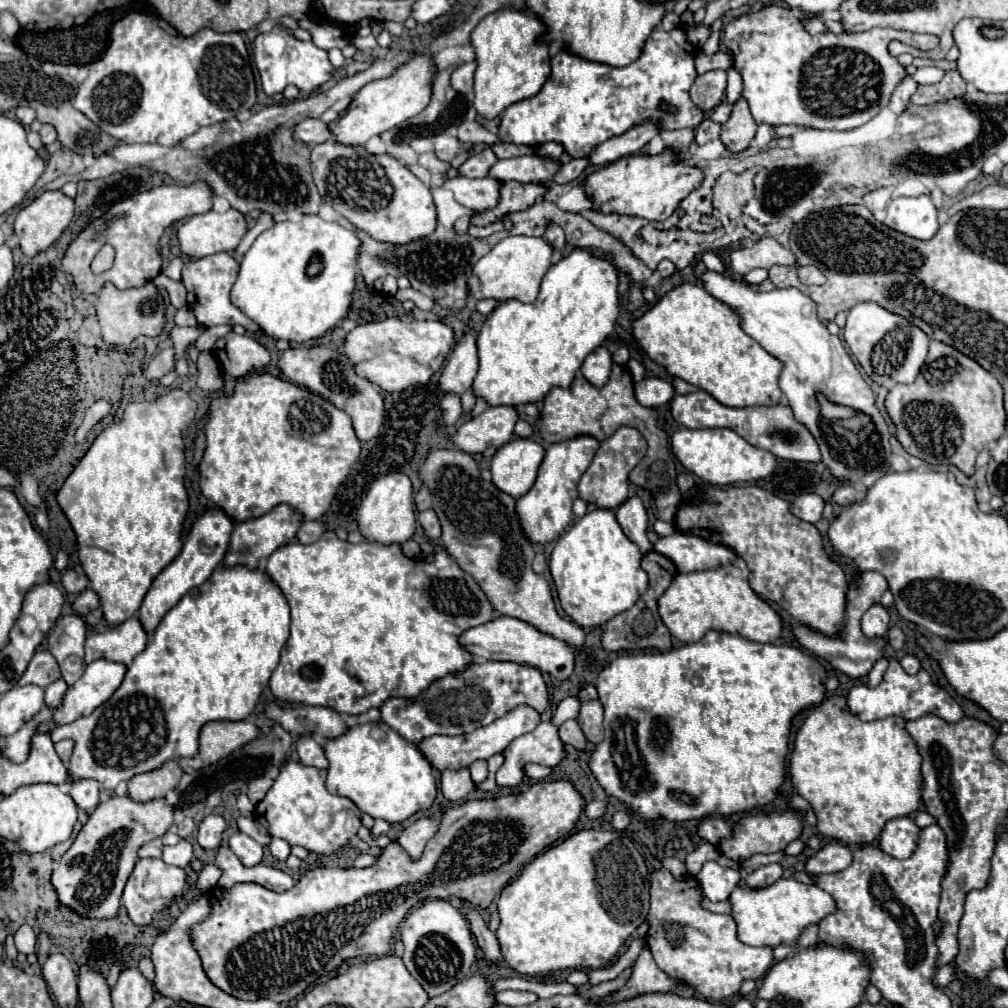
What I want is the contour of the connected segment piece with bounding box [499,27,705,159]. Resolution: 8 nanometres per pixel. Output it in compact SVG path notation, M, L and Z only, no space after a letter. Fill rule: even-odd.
M655 27L647 37L639 59L627 67L611 67L605 63L587 61L579 55L561 49L551 59L551 75L537 95L531 99L509 105L499 123L499 137L505 143L539 147L555 141L563 145L565 153L573 159L587 157L599 143L623 135L631 127L643 121L661 121L663 131L691 127L695 129L703 119L701 111L689 99L689 89L697 77L693 59L697 55L695 45L687 39L683 27L663 31ZM667 101L677 107L677 113L669 115L659 111L659 103Z

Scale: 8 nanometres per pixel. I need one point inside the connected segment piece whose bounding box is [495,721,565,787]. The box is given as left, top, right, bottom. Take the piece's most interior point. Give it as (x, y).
(543, 746)

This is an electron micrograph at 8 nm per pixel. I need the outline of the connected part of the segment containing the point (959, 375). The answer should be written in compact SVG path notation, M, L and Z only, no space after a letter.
M931 341L921 375L913 385L895 385L885 409L895 425L903 449L931 465L955 465L967 477L975 473L975 457L985 443L1005 433L1003 389L999 381L979 363L957 349Z

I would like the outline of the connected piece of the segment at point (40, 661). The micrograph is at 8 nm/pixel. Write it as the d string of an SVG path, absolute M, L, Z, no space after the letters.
M37 651L27 667L27 671L23 673L19 685L27 685L27 683L35 683L39 687L47 687L49 683L57 681L61 677L59 673L59 665L55 661L55 657L49 651Z

